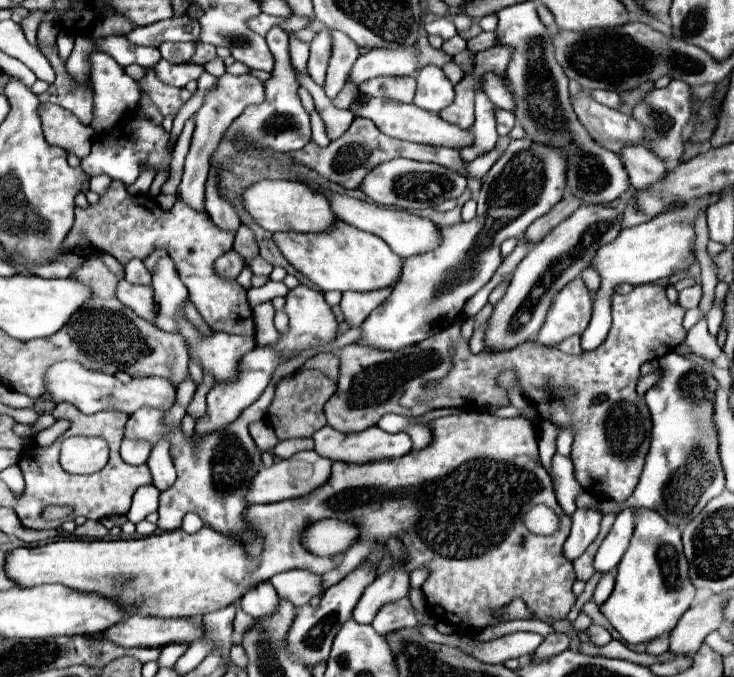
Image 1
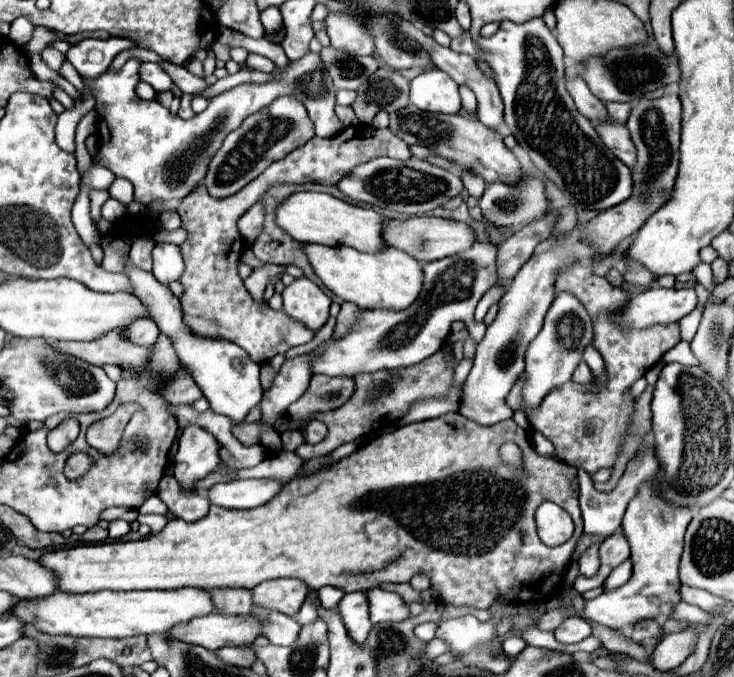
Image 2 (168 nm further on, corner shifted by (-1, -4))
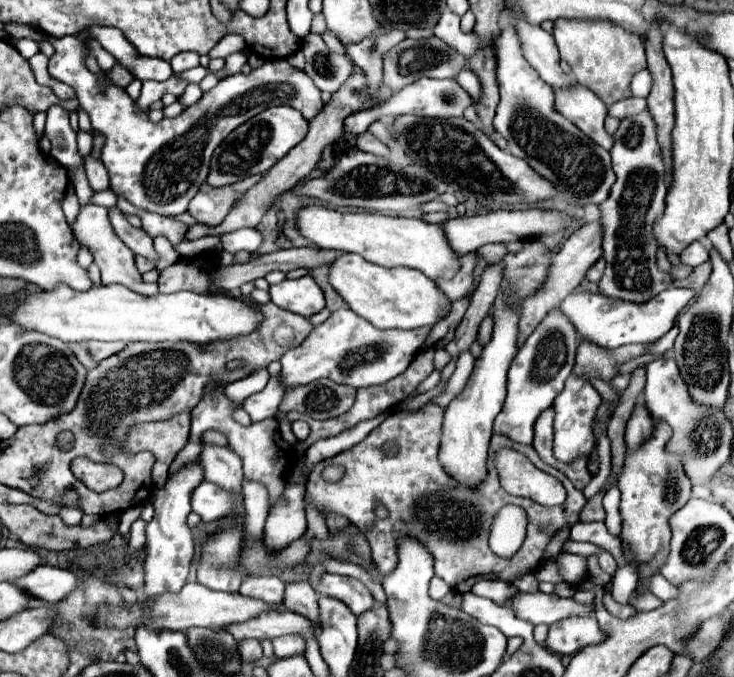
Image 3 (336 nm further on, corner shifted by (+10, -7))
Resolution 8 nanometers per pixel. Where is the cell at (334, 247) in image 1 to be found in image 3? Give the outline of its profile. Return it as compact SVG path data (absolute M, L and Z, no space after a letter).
M345 253L333 263L333 267L329 267L329 283L357 315L379 329L433 327L435 323L445 319L451 309L447 295L437 289L433 281L421 275L421 271L405 267L387 269L381 265L373 265L355 253Z

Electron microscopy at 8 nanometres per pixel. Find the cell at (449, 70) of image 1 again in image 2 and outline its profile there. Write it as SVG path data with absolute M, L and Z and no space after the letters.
M461 85L459 86L459 93L462 100L462 107L471 114L476 114L477 99L472 90L465 85Z

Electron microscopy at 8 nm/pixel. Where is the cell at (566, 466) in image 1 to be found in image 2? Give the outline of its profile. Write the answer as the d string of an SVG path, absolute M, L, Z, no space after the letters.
M534 432L534 448L536 448L536 452L540 452L542 456L552 456L552 458L556 458L556 460L560 460L558 456L556 456L556 450L552 448L552 444L540 434L540 432Z

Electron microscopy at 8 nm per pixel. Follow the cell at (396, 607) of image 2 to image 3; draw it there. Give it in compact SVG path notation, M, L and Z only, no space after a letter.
M323 573L315 591L319 595L327 595L327 597L335 597L335 599L343 601L355 615L365 613L375 603L373 595L367 591L367 587L361 581L343 577L343 575Z

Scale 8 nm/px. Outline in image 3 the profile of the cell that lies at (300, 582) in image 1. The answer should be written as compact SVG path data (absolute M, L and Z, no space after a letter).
M249 575L239 589L239 593L255 599L263 599L271 605L283 603L283 591L285 591L285 583L277 575Z

